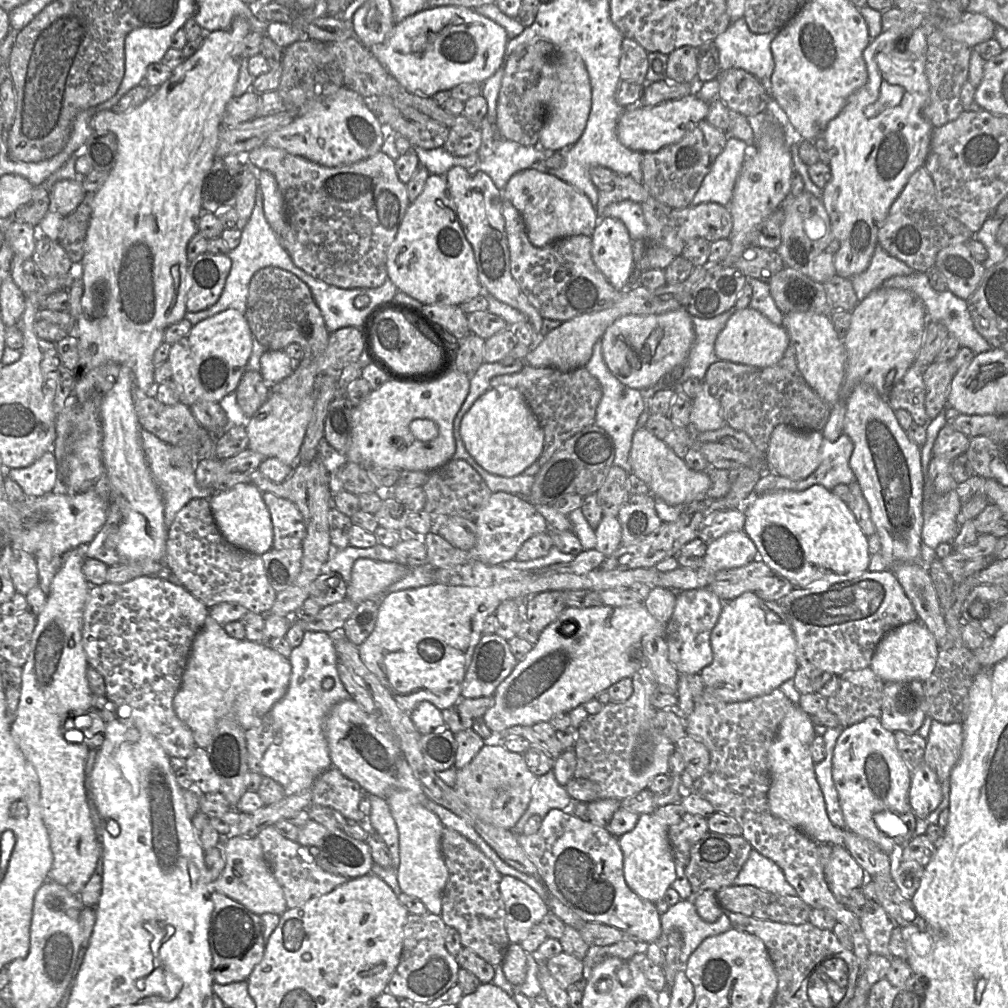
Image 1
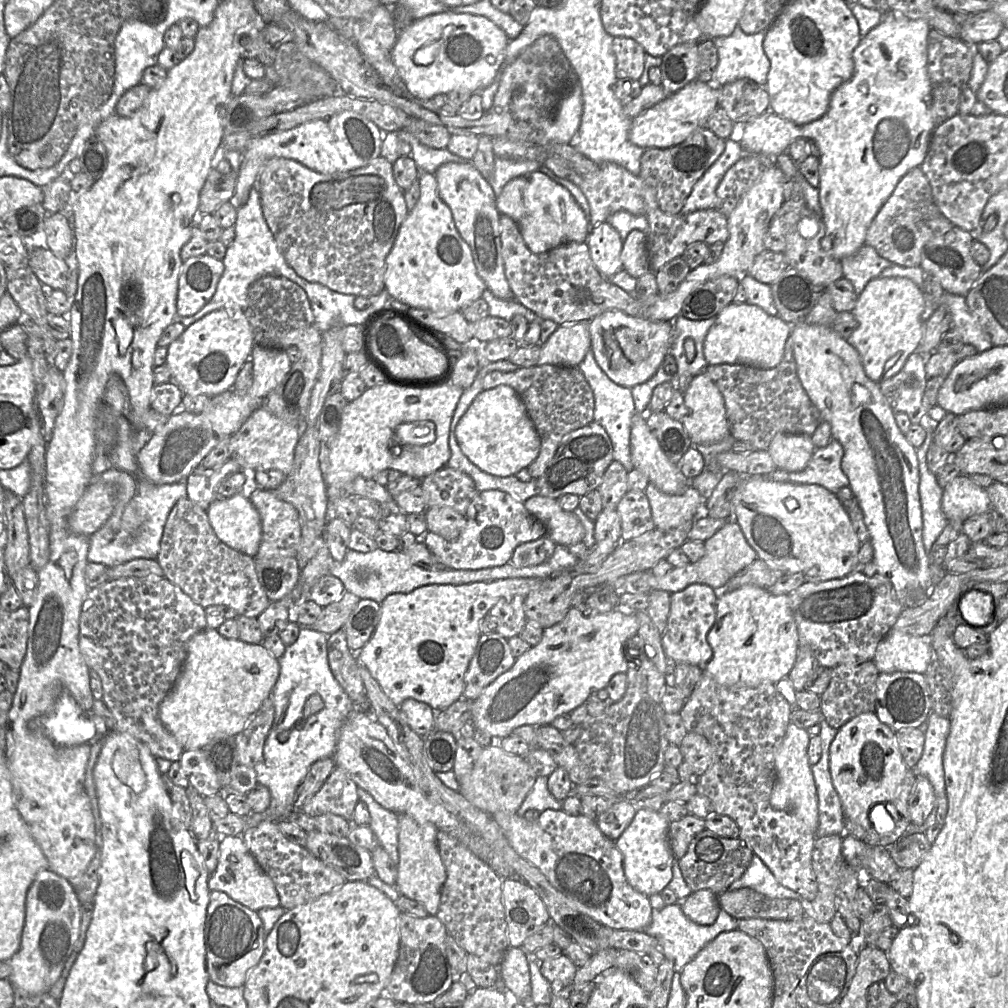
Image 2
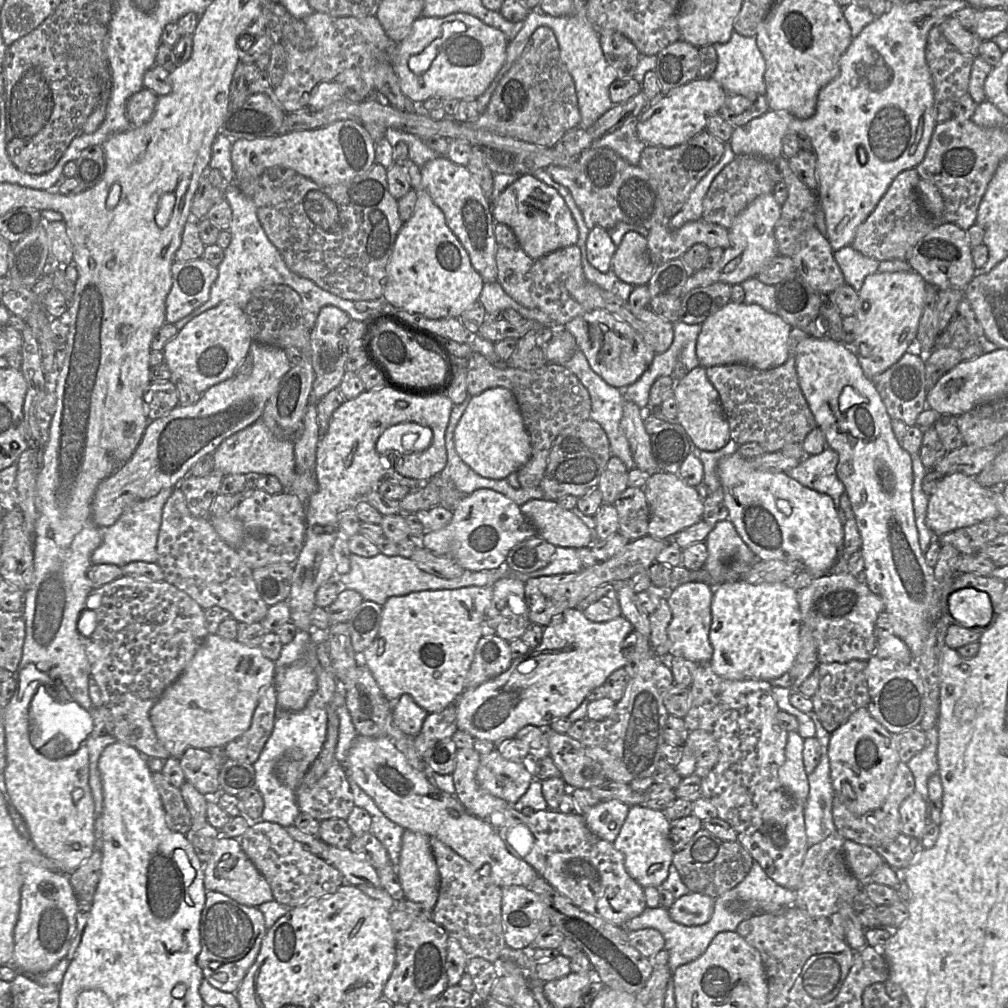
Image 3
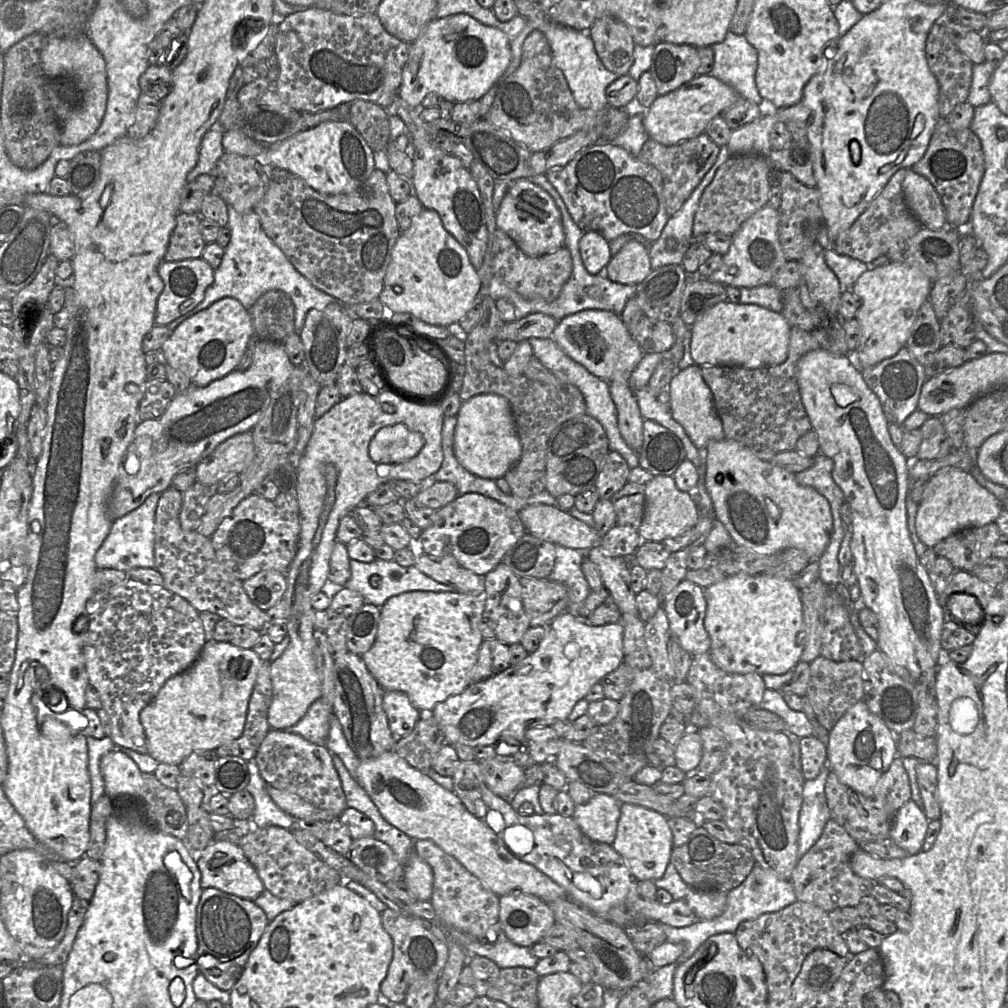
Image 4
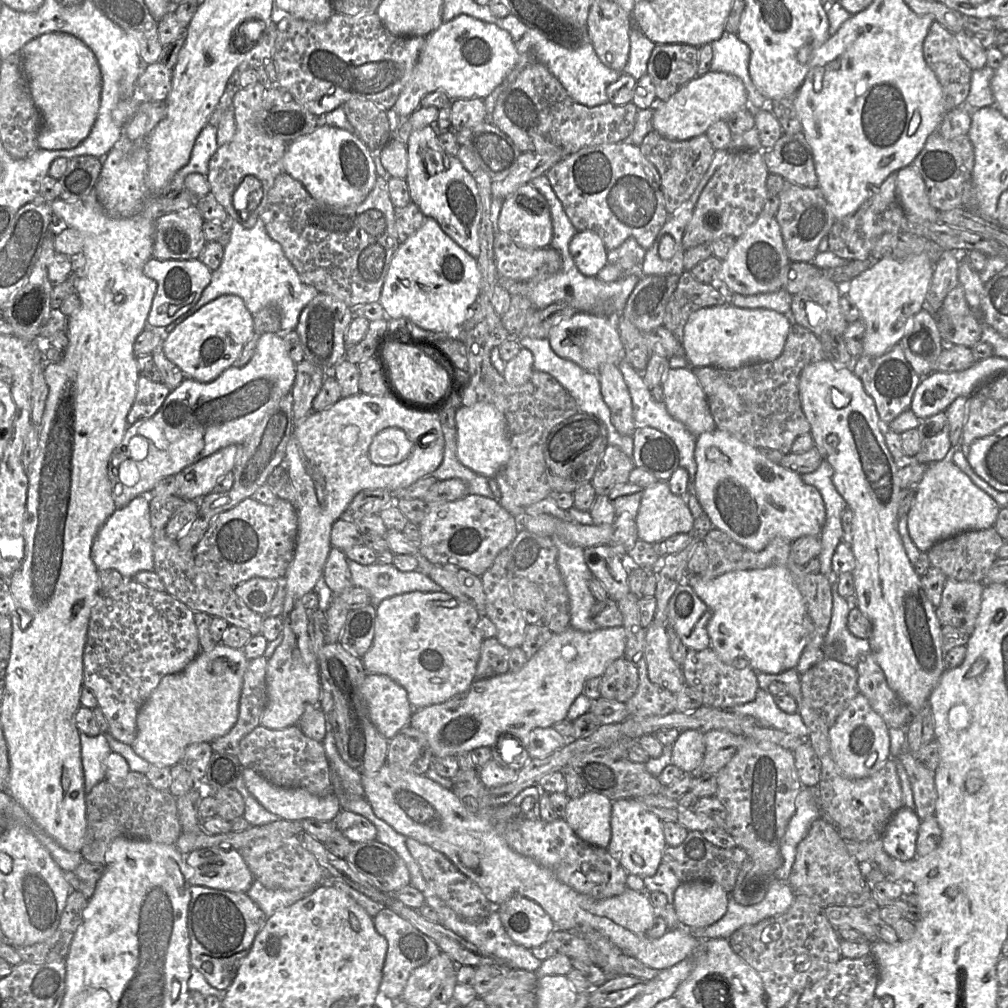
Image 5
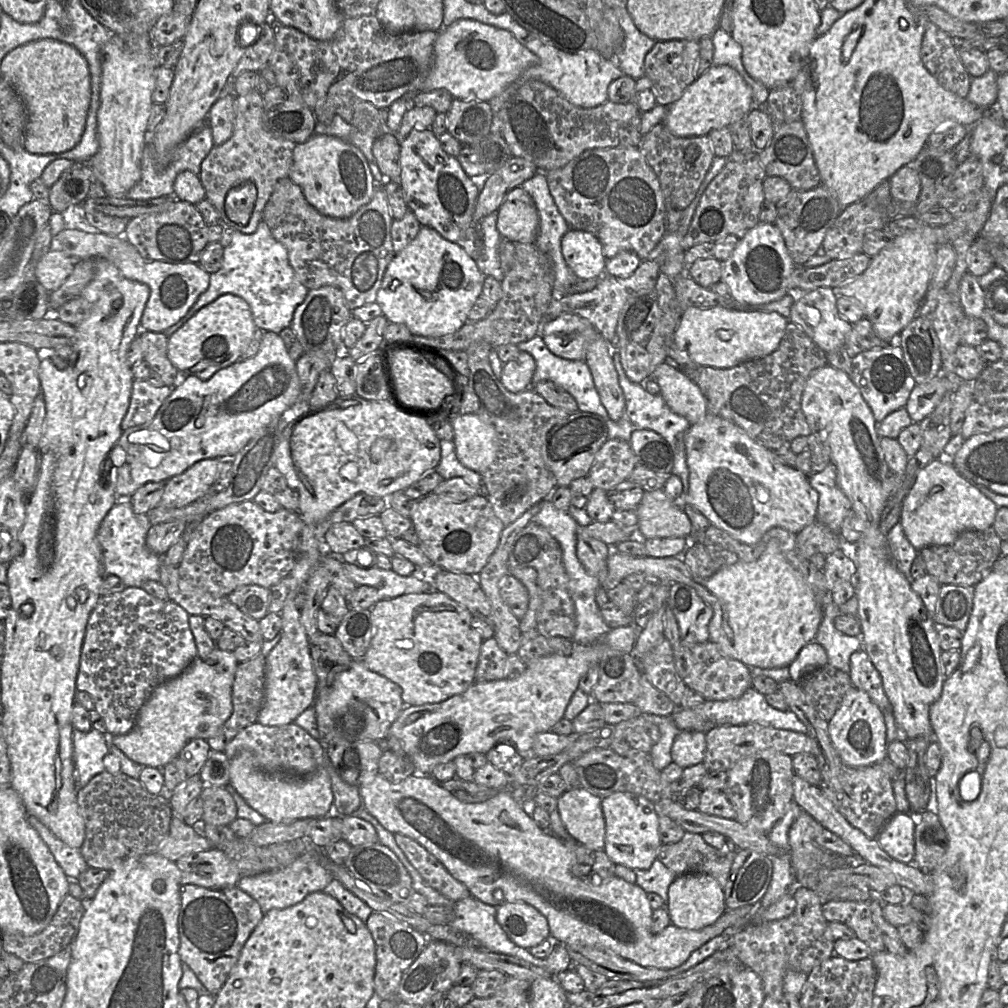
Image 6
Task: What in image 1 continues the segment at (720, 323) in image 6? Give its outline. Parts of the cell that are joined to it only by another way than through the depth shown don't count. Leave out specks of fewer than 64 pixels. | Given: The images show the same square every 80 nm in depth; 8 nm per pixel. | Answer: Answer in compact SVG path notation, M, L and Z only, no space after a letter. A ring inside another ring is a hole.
M747 307L734 310L725 327L718 334L714 350L719 360L765 368L778 363L788 345L789 336L783 326L772 323L758 310Z

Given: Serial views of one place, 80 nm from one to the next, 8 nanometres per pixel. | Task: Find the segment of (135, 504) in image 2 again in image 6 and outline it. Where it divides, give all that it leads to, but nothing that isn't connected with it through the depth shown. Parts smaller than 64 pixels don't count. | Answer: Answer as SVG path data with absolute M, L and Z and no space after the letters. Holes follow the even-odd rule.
M120 499L103 519L97 539L102 549L102 570L104 575L118 576L126 587L141 587L148 580L160 580L162 557L146 545L146 536L152 525L146 514L137 514L129 499Z

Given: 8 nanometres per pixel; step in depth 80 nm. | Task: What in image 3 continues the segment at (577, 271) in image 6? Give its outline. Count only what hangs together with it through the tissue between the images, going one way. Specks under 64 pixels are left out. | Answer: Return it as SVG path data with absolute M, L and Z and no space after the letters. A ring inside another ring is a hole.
M595 227L591 229L586 239L586 256L590 265L602 273L611 270L611 260L617 246L611 240L609 231Z

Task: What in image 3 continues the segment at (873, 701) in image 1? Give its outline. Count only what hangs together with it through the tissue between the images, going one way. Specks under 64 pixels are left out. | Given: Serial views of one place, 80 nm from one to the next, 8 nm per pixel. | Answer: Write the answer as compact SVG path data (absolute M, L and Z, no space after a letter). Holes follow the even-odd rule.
M851 660L846 663L819 663L819 687L811 697L813 711L818 715L823 727L831 734L858 709L868 707L867 661Z

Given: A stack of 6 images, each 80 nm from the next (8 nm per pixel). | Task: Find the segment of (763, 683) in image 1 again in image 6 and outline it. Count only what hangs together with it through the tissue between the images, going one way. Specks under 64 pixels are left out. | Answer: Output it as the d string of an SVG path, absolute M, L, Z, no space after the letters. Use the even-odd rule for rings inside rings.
M770 539L761 554L761 556L753 561L753 562L737 562L735 564L725 566L715 571L714 574L708 579L701 579L698 577L694 577L684 562L677 557L666 557L666 558L654 558L649 556L644 557L632 557L630 555L626 555L624 553L620 553L616 551L616 547L612 548L612 552L607 558L607 566L609 577L612 580L622 582L625 577L630 574L643 574L646 576L648 580L653 580L656 582L667 582L667 583L683 583L695 589L697 594L703 599L703 601L709 605L713 611L713 616L708 624L708 632L709 632L709 641L713 642L719 650L727 657L731 659L735 659L739 662L742 662L747 667L759 667L764 669L771 668L782 668L788 667L789 664L797 657L799 651L806 646L808 643L815 639L815 636L818 632L818 628L823 619L823 605L817 600L813 591L808 586L802 575L796 571L785 559L782 554L779 543L776 539Z

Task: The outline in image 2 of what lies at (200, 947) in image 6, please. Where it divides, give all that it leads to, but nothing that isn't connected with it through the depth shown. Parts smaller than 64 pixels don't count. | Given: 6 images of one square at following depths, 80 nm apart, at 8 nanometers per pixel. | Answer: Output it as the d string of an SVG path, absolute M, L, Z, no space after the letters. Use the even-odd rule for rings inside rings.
M210 891L204 927L206 968L209 978L217 985L243 987L250 971L261 960L266 934L257 911L230 898L221 891Z

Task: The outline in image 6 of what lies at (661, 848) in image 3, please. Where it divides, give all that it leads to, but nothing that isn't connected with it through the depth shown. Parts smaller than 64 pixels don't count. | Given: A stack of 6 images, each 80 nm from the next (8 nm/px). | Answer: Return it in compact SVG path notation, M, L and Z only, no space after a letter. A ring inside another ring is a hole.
M616 792L602 799L605 819L604 851L616 865L623 865L631 870L647 870L656 860L662 846L659 836L658 815L654 804L642 796L629 792Z

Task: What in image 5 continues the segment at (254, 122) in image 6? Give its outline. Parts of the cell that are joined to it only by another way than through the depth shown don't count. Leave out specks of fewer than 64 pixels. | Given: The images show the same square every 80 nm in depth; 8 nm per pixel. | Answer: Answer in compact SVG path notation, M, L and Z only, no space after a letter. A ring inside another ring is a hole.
M256 82L254 85L237 91L233 98L235 134L228 143L218 147L210 158L209 172L206 176L210 185L210 193L214 195L231 218L240 222L247 229L255 225L267 204L268 193L275 178L284 172L283 157L288 146L288 143L282 139L270 137L256 127L256 112L262 105L265 90L266 88L262 84ZM246 176L254 176L260 181L262 198L256 209L245 220L242 220L233 207L232 199L235 190Z

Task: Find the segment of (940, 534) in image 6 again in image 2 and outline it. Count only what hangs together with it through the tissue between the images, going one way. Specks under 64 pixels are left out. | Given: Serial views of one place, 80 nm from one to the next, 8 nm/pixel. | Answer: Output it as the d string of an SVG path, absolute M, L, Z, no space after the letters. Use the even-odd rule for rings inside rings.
M967 475L955 477L943 488L941 507L948 522L964 522L993 508L986 489L974 484Z

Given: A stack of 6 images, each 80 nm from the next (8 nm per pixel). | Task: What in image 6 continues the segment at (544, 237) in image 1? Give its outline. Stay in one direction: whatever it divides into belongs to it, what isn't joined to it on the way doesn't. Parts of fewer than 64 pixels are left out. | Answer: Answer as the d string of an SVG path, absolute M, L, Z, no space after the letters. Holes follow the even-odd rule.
M521 187L512 189L496 211L496 228L503 239L534 243L539 217L532 198Z

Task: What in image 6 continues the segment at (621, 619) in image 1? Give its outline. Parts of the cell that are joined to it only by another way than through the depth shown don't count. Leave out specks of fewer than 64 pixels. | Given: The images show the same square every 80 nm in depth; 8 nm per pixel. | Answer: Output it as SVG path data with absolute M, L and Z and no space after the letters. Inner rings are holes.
M632 621L630 625L611 629L592 644L573 643L570 655L539 657L527 665L518 678L475 681L465 692L442 702L406 705L391 725L386 739L394 737L400 741L415 765L413 775L421 777L429 777L440 763L473 752L486 754L497 745L512 745L517 752L532 749L534 737L541 732L551 731L552 726L564 717L580 678L589 667L599 664L606 649L630 653L637 634Z

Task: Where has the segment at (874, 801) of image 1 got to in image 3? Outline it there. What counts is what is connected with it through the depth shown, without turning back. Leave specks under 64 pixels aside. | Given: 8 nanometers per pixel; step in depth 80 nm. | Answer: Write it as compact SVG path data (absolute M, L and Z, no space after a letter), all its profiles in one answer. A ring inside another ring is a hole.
M867 707L855 711L831 733L828 755L833 789L850 812L856 816L870 815L884 803L900 757L895 735L875 720Z

